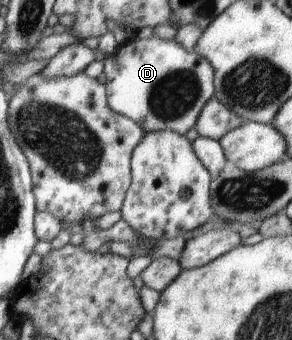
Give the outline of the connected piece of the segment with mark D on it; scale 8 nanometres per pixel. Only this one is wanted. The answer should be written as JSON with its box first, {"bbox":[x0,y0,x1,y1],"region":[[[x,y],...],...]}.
{"bbox":[101,35,215,135],"region":[[[155,35],[144,39],[134,36],[128,44],[117,45],[114,54],[105,57],[103,62],[101,78],[106,87],[110,108],[136,122],[145,133],[172,130],[185,135],[195,126],[204,104],[215,96],[214,70],[208,60],[194,51],[185,50],[175,39],[164,40]]]}

